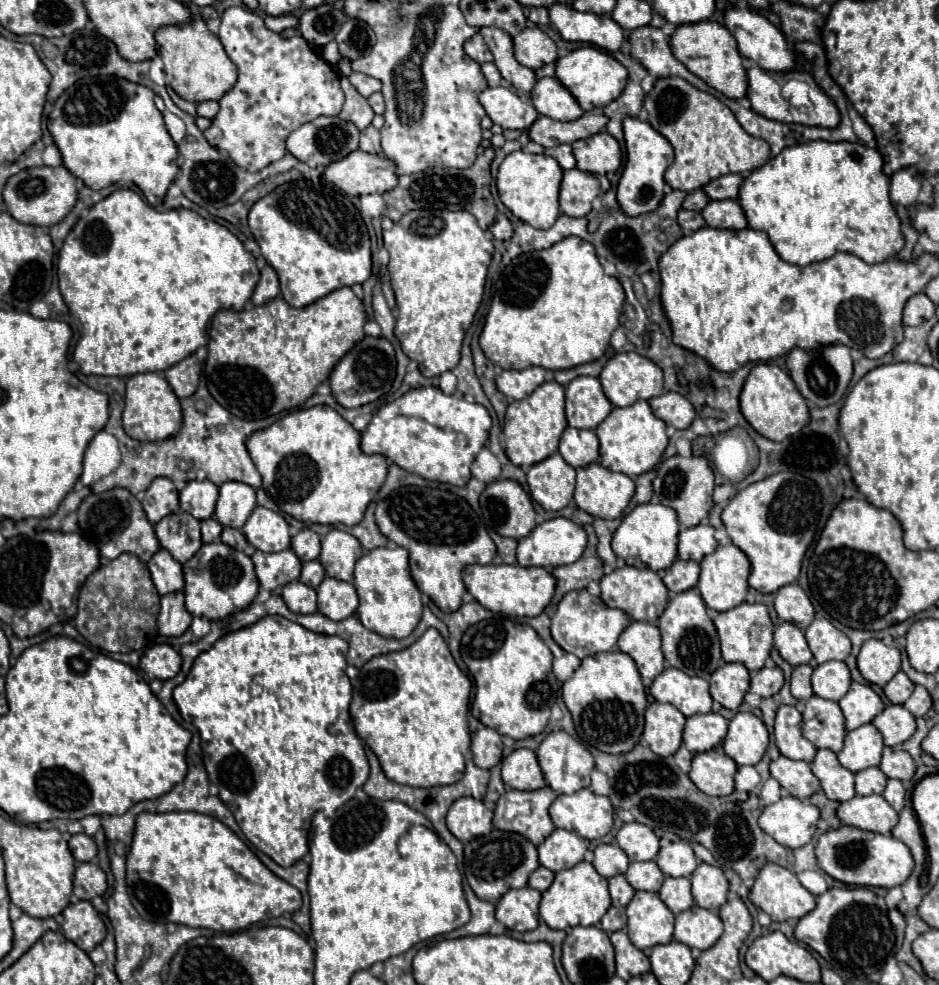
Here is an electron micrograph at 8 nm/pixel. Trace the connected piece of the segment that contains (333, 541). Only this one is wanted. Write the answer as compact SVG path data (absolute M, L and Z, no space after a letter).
M330 530L322 538L322 554L318 560L324 564L328 576L336 580L352 582L354 564L362 556L362 552L364 550L360 542L352 534L342 530Z

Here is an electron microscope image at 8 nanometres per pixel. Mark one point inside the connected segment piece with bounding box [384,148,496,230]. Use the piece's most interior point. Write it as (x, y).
(447, 189)

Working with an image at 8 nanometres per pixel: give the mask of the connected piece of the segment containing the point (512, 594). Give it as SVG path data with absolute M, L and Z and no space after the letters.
M488 564L488 566L468 566L464 570L466 590L488 610L512 616L512 618L534 618L544 612L550 604L556 588L556 578L546 568L524 568L508 564Z

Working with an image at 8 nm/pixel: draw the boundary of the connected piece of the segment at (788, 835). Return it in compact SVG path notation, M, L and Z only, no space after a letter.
M784 796L778 802L766 806L760 814L760 828L776 842L788 848L800 848L816 834L816 822L820 810L794 796Z

